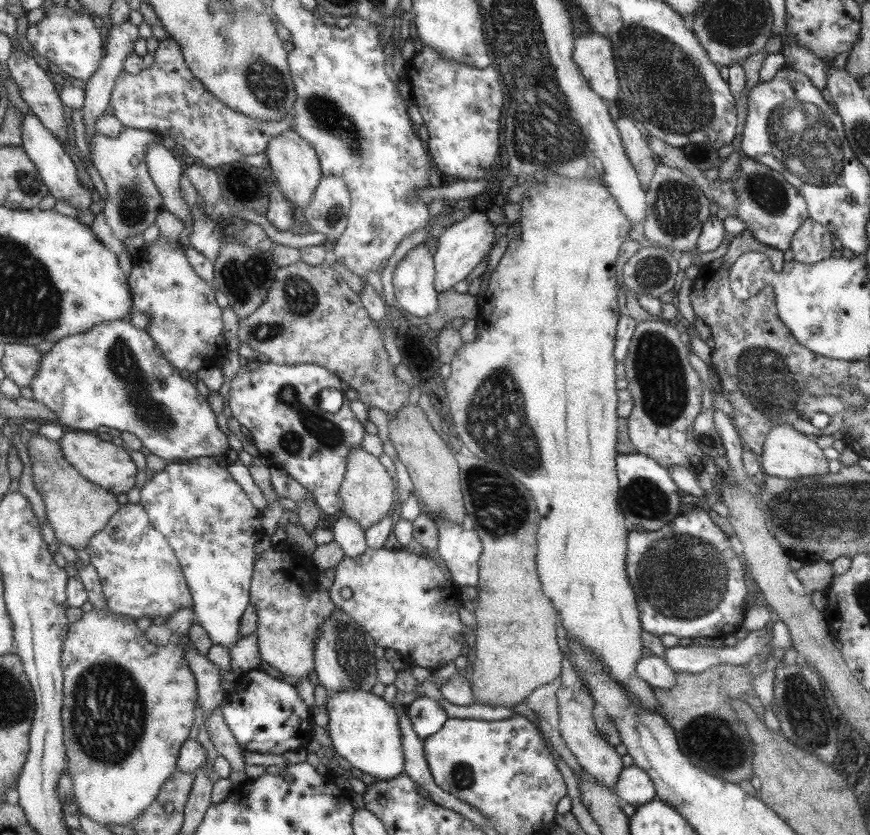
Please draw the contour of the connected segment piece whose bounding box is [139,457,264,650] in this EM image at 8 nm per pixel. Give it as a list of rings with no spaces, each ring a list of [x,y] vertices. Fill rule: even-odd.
[[[215,457],[168,463],[162,471],[156,472],[151,480],[143,484],[140,494],[139,503],[146,509],[154,528],[169,539],[184,569],[198,623],[213,645],[231,650],[241,640],[242,618],[251,602],[250,580],[253,580],[252,572],[257,562],[254,544],[264,536],[256,506],[252,506],[253,501],[230,476],[229,470],[216,464]]]

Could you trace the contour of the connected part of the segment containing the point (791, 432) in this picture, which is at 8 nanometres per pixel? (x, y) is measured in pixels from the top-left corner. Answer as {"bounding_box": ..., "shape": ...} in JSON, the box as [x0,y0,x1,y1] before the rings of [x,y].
{"bounding_box":[762,424,828,480],"shape":[[[782,424],[775,427],[769,436],[766,436],[764,448],[762,450],[762,471],[767,476],[778,476],[786,480],[797,480],[804,476],[824,476],[828,474],[828,460],[824,458],[822,450],[816,446],[814,440],[798,432],[798,429]]]}

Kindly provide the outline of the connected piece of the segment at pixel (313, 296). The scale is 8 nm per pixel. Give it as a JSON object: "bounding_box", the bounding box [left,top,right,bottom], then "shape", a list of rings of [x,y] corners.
{"bounding_box":[238,259,410,414],"shape":[[[331,259],[325,260],[320,265],[309,265],[301,260],[298,263],[291,264],[290,266],[279,267],[278,271],[274,275],[272,286],[270,286],[270,290],[268,290],[268,298],[260,304],[258,310],[255,310],[250,314],[250,316],[246,316],[246,318],[240,318],[238,320],[238,338],[240,342],[246,342],[250,347],[252,347],[256,352],[265,354],[268,356],[268,360],[272,361],[274,364],[281,365],[299,365],[299,364],[318,364],[322,365],[322,367],[326,367],[329,369],[331,373],[335,373],[341,378],[341,381],[347,382],[350,389],[358,391],[360,394],[361,401],[367,406],[373,406],[374,408],[380,408],[380,410],[384,410],[384,412],[388,414],[396,413],[402,407],[409,404],[408,396],[410,394],[410,386],[408,384],[404,384],[402,380],[396,376],[396,373],[392,374],[392,368],[390,368],[390,360],[388,360],[388,352],[384,350],[386,344],[384,344],[381,339],[380,329],[378,328],[378,323],[374,322],[372,318],[370,318],[369,312],[366,312],[365,306],[362,306],[362,302],[360,302],[360,298],[358,298],[358,294],[356,291],[352,292],[350,288],[348,288],[348,284],[344,282],[344,279],[340,278],[338,274],[336,274],[336,270],[332,267]]]}

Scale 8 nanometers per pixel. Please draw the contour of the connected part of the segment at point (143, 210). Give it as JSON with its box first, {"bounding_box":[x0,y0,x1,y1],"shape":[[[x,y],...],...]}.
{"bounding_box":[92,127,162,245],"shape":[[[127,127],[123,129],[119,138],[111,138],[99,132],[93,141],[92,161],[109,193],[104,210],[107,224],[122,243],[131,245],[132,238],[142,235],[150,224],[154,224],[162,208],[162,198],[158,194],[159,190],[154,185],[153,178],[150,177],[145,160],[147,146],[158,142],[162,142],[162,138],[158,135]]]}

